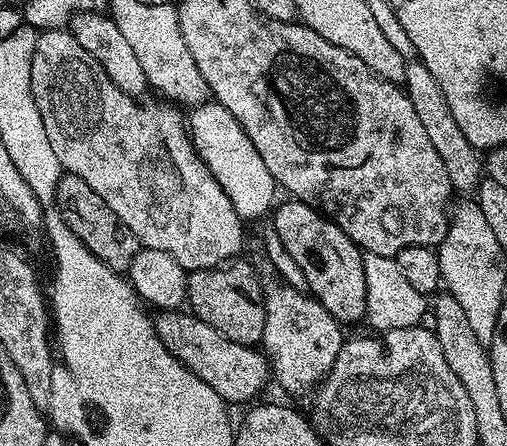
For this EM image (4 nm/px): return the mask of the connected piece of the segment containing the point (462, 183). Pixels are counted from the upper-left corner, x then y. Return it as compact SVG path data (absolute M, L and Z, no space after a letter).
M410 62L406 66L406 79L404 81L404 91L406 97L416 106L416 114L420 117L420 123L424 126L424 131L428 133L429 140L436 154L440 154L440 159L444 161L444 170L448 170L448 182L455 193L473 193L484 179L484 156L479 149L464 138L464 133L460 131L460 126L456 126L456 118L452 118L452 110L448 110L448 102L436 83L436 78L420 62Z

